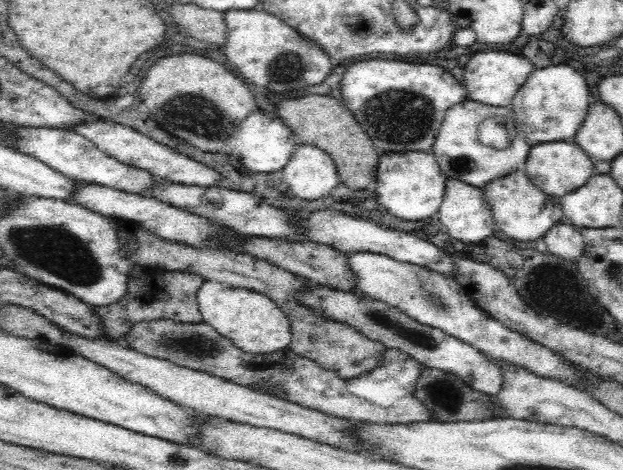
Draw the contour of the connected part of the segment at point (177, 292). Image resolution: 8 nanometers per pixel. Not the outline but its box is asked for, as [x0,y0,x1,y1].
[90,269,204,342]

